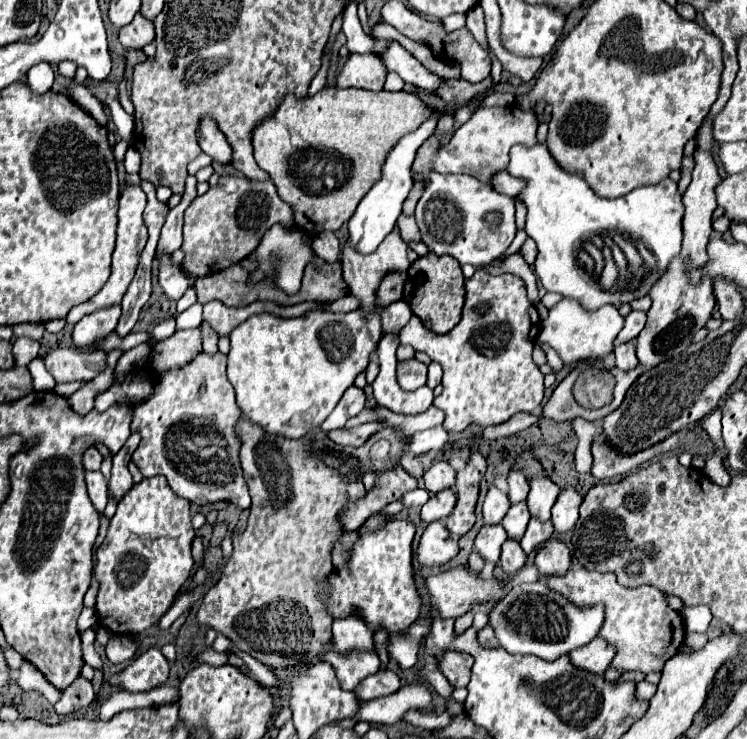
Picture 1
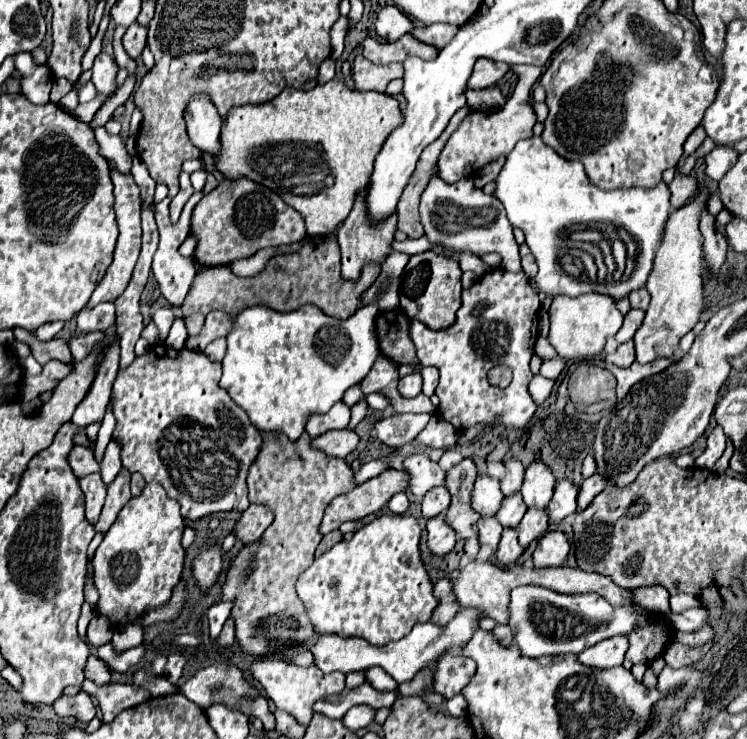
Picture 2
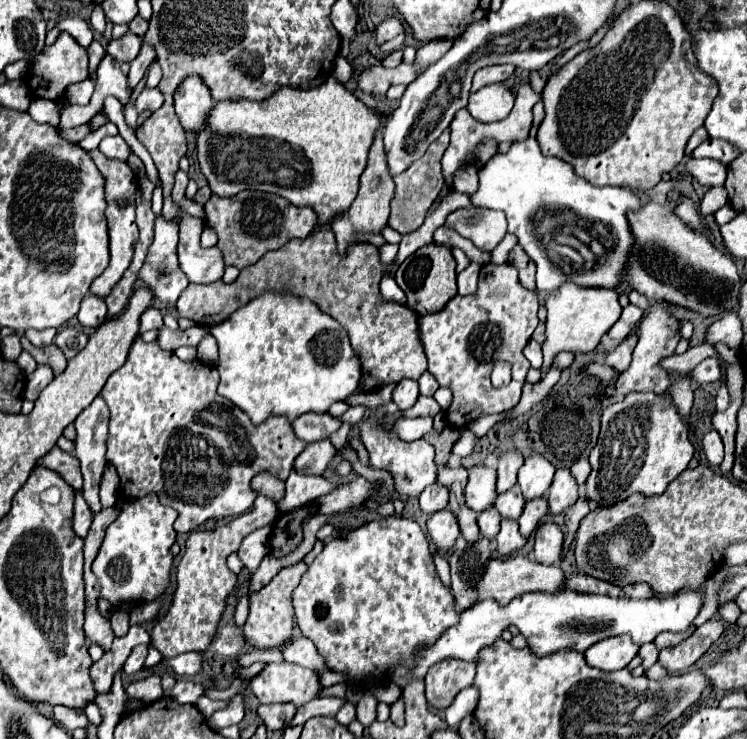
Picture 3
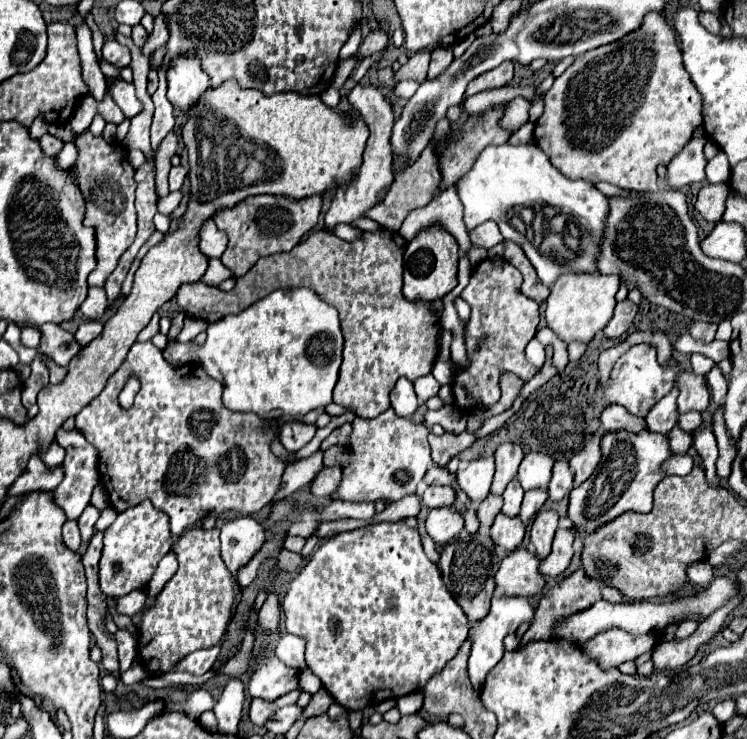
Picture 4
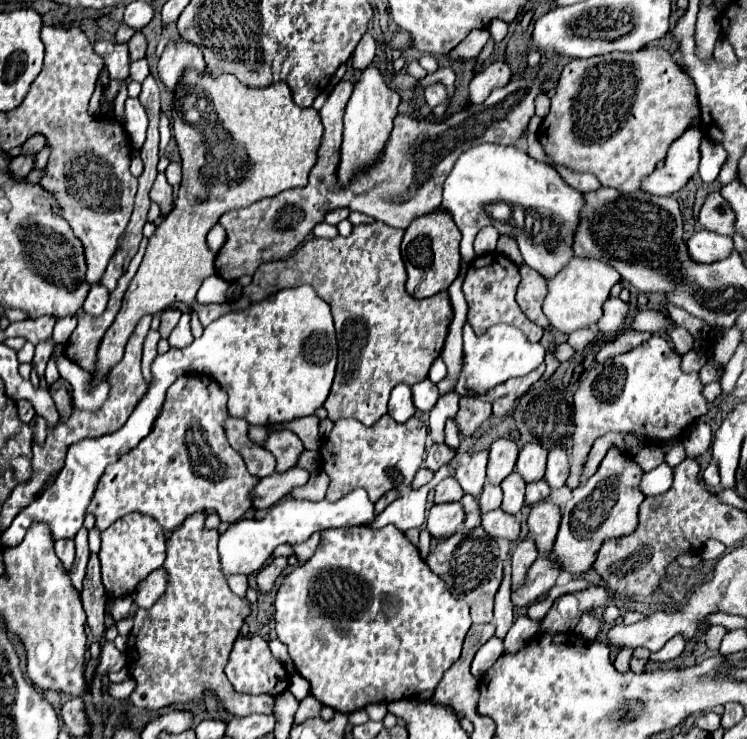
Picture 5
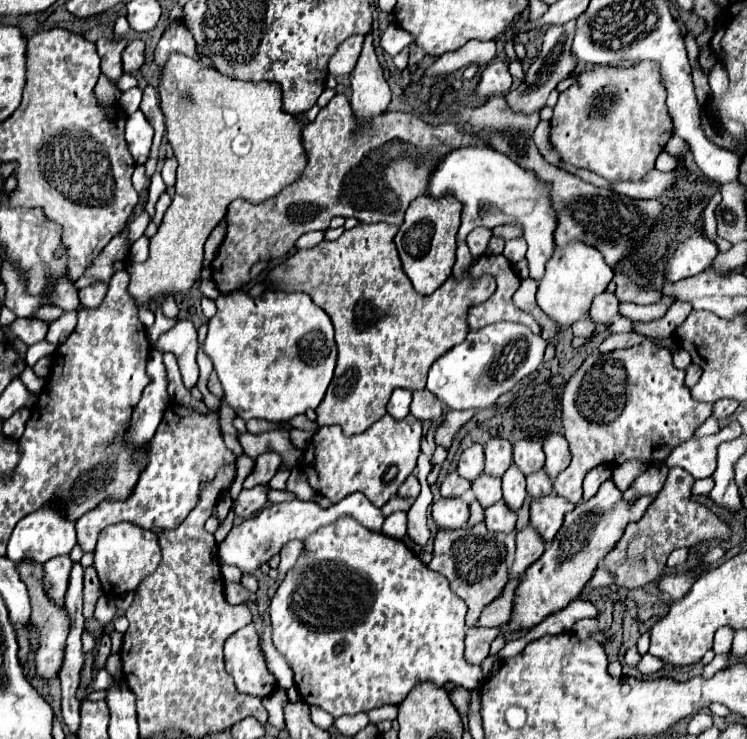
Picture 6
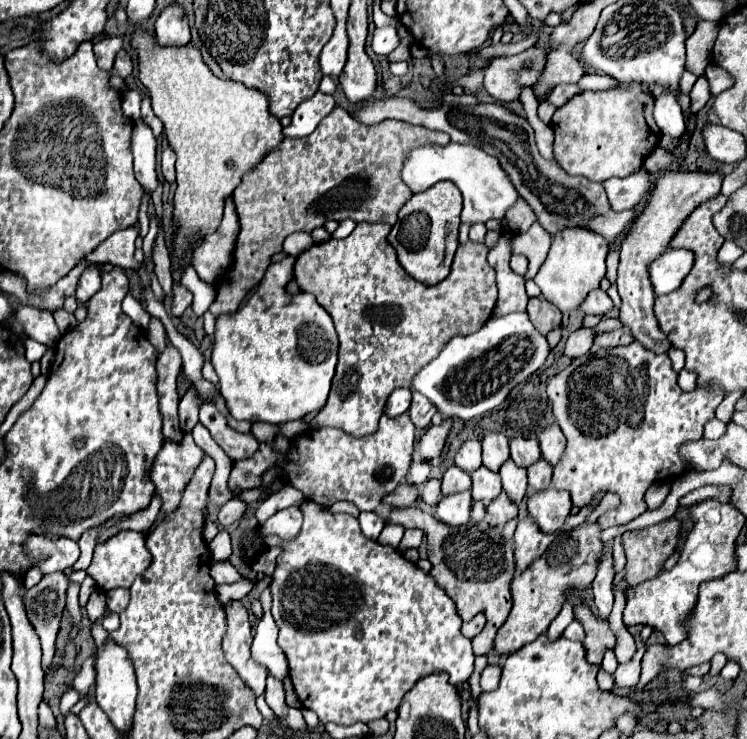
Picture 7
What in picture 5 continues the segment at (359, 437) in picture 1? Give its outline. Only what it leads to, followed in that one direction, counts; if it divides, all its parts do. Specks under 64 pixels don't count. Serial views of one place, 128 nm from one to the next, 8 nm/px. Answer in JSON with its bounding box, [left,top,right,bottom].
[254,468,308,508]

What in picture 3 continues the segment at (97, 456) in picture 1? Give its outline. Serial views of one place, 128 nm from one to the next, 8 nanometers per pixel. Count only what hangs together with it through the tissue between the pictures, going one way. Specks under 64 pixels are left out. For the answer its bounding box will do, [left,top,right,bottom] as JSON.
[38,448,82,490]

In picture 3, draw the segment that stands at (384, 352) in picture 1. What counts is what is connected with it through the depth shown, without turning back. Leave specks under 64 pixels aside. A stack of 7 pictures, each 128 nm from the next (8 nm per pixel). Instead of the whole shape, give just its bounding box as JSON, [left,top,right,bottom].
[340,406,366,424]

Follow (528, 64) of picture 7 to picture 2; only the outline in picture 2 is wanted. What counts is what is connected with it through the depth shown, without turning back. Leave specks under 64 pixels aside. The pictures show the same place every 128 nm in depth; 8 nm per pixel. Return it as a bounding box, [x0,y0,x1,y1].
[468,58,508,88]

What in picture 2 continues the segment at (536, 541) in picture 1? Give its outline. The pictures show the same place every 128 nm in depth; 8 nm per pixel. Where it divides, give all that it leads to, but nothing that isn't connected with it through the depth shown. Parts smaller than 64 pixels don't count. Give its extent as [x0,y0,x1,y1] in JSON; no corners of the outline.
[518,508,548,548]

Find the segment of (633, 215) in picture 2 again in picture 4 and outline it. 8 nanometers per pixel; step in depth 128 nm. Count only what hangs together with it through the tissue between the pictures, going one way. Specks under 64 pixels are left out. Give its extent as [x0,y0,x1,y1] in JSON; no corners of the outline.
[456,144,610,286]

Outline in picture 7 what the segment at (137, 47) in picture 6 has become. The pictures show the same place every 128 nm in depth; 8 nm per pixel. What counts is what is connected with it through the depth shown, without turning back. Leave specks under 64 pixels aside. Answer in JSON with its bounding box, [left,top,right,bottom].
[114,50,134,78]

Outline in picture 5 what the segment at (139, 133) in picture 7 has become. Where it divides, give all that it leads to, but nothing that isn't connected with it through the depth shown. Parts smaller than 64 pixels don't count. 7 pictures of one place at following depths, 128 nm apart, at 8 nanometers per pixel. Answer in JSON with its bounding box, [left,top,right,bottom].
[124,98,148,150]

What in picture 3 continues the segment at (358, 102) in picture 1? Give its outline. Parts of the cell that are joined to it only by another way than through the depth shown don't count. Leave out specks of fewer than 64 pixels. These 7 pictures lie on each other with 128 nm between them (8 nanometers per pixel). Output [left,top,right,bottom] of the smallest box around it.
[198,76,384,228]

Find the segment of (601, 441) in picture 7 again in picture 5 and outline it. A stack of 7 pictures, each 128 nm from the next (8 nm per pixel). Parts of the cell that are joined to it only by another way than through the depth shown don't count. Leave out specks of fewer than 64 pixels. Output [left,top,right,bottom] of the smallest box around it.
[568,334,708,488]

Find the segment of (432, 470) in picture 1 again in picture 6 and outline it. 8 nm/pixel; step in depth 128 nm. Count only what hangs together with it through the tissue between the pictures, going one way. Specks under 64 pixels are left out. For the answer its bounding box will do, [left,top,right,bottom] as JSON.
[302,414,422,506]

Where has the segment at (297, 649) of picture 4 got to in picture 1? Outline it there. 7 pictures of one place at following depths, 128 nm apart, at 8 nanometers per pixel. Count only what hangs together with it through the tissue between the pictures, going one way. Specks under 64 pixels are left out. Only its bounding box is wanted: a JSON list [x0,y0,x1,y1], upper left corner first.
[332,612,430,668]

